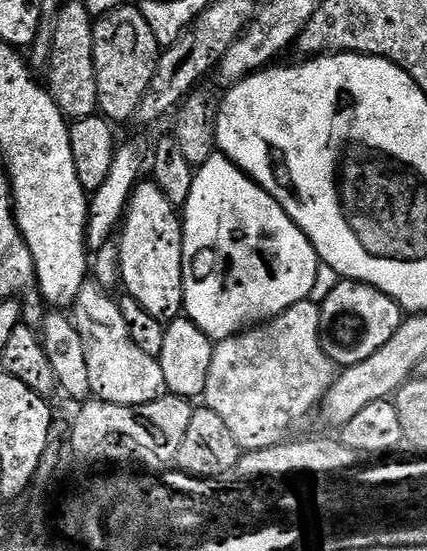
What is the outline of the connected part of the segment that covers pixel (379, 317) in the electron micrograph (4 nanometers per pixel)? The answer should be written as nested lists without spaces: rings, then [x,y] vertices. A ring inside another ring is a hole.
[[[338,280],[335,291],[320,301],[319,308],[321,346],[337,367],[358,365],[371,359],[371,355],[375,355],[375,351],[395,335],[403,320],[403,310],[392,297],[374,285],[364,285],[362,281]]]

